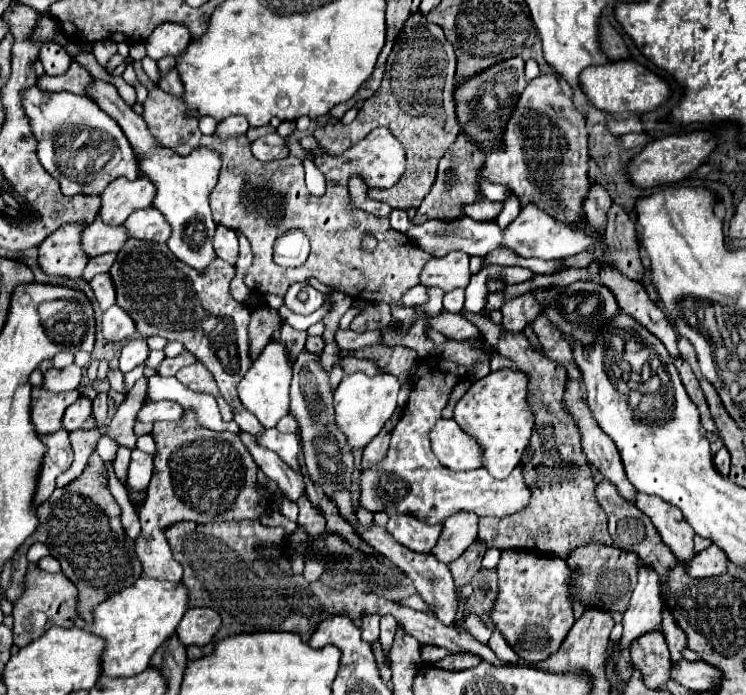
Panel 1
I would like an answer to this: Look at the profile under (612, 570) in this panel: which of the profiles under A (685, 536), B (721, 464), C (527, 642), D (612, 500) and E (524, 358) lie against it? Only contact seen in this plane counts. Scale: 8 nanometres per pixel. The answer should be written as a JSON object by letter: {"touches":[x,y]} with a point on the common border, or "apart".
{"A":"apart","B":"apart","C":{"touches":[570,576]},"D":{"touches":[627,550]},"E":{"touches":[586,545]}}

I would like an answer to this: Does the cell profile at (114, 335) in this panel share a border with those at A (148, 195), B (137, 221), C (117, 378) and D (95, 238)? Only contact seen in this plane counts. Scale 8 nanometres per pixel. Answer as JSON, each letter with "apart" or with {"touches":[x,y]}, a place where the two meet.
{"A":"apart","B":"apart","C":"apart","D":"apart"}

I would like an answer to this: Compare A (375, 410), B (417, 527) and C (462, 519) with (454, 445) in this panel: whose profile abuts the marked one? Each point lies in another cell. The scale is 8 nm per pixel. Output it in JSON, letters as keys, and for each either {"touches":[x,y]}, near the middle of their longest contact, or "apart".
{"A":"apart","B":"apart","C":"apart"}

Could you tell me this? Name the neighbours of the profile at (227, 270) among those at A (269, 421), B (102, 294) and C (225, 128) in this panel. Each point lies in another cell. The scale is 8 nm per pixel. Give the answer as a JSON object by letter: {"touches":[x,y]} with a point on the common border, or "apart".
{"A":{"touches":[242,402]},"B":{"touches":[114,286]},"C":"apart"}

